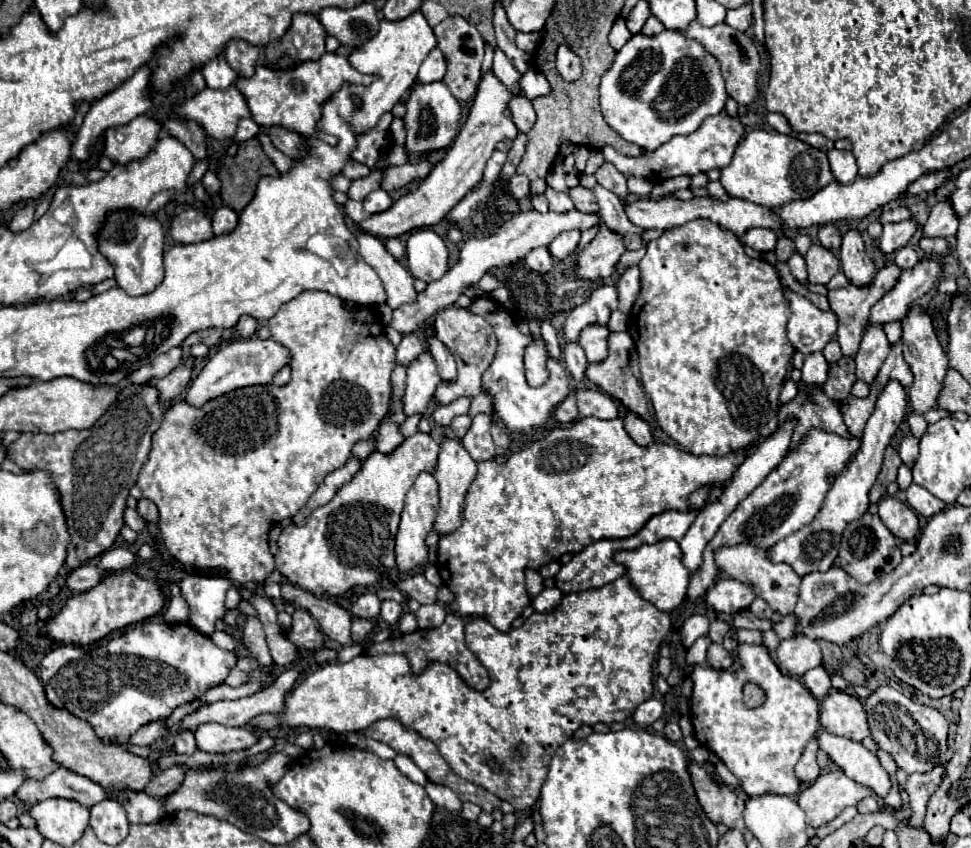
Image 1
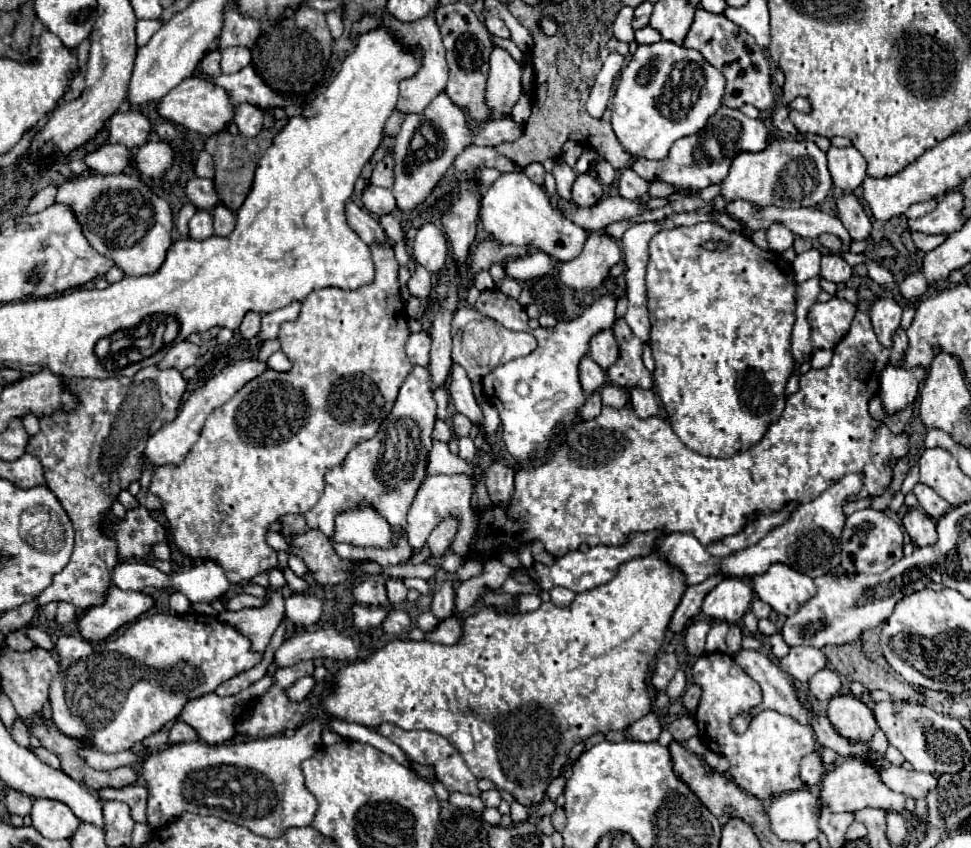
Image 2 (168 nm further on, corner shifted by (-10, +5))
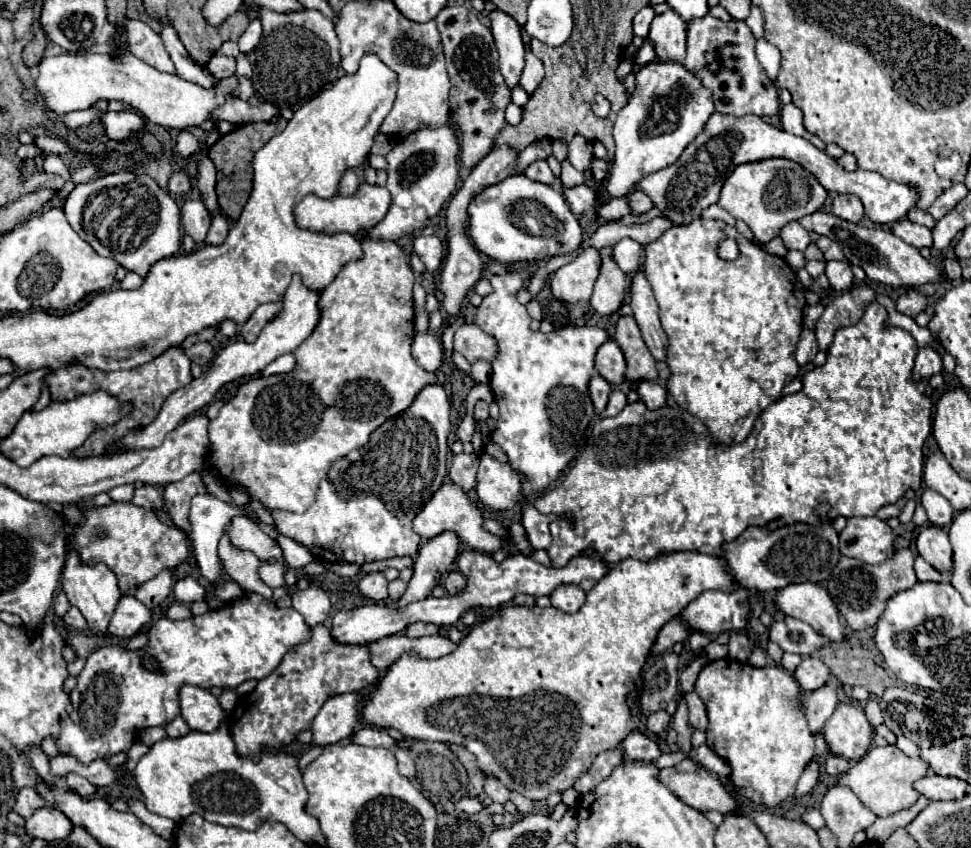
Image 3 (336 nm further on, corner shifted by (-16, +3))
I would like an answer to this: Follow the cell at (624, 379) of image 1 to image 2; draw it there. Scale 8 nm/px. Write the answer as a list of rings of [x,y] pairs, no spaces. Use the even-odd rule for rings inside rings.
[[[618,319],[612,327],[620,347],[620,357],[614,367],[608,367],[608,377],[614,385],[630,389],[642,387],[652,389],[652,373],[642,363],[642,341],[630,331],[624,319]]]

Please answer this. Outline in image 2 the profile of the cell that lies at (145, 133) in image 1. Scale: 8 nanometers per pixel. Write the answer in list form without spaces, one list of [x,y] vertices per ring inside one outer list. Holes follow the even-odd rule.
[[[118,111],[110,117],[110,143],[120,143],[128,149],[142,147],[152,133],[150,119],[140,111]]]

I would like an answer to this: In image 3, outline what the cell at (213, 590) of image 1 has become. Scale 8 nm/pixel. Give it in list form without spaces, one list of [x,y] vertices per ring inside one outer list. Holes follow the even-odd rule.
[[[196,495],[190,501],[190,541],[194,547],[196,561],[200,565],[202,575],[216,583],[220,577],[220,559],[218,559],[218,541],[224,533],[224,525],[236,515],[238,511],[228,503],[216,499],[214,495]]]

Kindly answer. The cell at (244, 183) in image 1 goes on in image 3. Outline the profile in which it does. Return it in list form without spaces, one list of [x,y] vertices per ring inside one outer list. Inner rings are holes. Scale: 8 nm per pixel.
[[[286,119],[278,121],[256,121],[248,125],[238,125],[234,131],[222,135],[208,151],[208,157],[216,165],[216,195],[218,195],[218,205],[222,213],[230,219],[236,221],[242,213],[244,203],[248,201],[248,195],[252,191],[252,157],[254,153],[266,145],[276,133],[280,133],[286,127]]]

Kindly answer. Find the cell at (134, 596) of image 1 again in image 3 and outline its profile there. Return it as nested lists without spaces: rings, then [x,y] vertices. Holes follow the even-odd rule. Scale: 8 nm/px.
[[[122,597],[110,619],[108,633],[122,639],[130,639],[140,629],[144,629],[150,623],[150,619],[152,619],[150,609],[142,605],[136,597]]]

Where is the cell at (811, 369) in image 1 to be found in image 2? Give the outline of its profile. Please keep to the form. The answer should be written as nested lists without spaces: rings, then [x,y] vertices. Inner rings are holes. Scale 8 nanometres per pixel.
[[[820,349],[820,351],[814,351],[810,365],[812,365],[812,367],[828,367],[830,361],[832,361],[832,351]]]

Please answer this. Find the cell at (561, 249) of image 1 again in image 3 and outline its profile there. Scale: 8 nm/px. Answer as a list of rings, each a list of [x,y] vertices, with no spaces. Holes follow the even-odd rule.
[[[510,175],[496,185],[484,187],[470,201],[468,219],[468,237],[474,247],[504,265],[566,255],[582,243],[582,229],[562,193],[526,175]],[[520,219],[530,219],[528,229],[522,227]]]

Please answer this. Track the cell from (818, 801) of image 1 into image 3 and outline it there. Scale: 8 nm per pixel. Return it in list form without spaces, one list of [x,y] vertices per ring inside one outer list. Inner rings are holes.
[[[886,745],[886,747],[874,747],[874,751],[868,749],[868,753],[862,759],[858,759],[838,779],[838,785],[850,787],[858,795],[858,799],[878,817],[888,817],[916,803],[920,793],[916,793],[914,781],[928,775],[932,775],[932,771],[920,757],[908,757],[896,745]]]

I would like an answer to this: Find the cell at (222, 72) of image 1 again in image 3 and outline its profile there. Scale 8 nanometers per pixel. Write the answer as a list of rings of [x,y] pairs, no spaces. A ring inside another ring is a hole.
[[[254,19],[254,21],[248,25],[248,29],[244,31],[244,35],[240,37],[240,41],[238,41],[240,53],[248,55],[248,53],[256,47],[256,43],[260,41],[260,37],[262,37],[262,23],[260,23],[258,19]]]

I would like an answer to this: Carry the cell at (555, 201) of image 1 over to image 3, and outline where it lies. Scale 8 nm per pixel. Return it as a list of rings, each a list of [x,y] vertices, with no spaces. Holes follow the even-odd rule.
[[[562,161],[562,185],[564,187],[576,187],[576,185],[582,185],[584,183],[584,175],[580,171],[576,171],[568,161]]]

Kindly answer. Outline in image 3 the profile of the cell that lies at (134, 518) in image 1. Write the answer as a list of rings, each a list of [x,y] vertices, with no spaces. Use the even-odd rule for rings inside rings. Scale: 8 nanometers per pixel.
[[[120,485],[120,487],[114,487],[108,491],[110,499],[112,501],[122,501],[122,503],[128,503],[134,495],[134,487],[132,485]]]

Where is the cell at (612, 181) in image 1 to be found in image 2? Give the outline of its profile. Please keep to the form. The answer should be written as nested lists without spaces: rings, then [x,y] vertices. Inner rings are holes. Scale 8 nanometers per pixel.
[[[600,161],[600,163],[598,163],[598,179],[600,179],[602,183],[606,183],[606,185],[614,183],[616,173],[618,173],[618,171],[616,171],[614,167],[610,167],[610,163],[606,163],[606,161]]]

